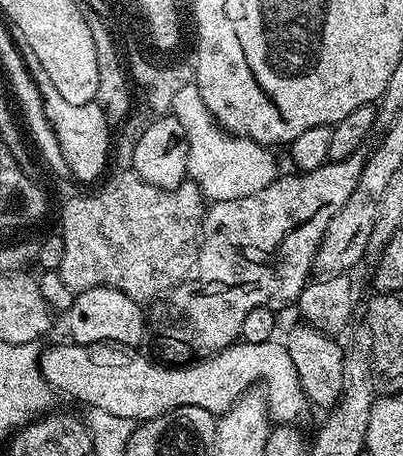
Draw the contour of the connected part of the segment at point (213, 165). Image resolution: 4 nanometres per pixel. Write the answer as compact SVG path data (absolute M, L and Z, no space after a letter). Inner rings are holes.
M197 82L185 84L172 99L173 117L184 124L184 136L188 140L189 181L198 185L203 199L210 202L220 200L240 200L240 196L252 196L256 192L264 192L268 184L280 177L278 162L274 159L275 151L253 142L251 138L239 138L229 134L218 125L217 120L208 112L208 104L204 104L204 96L200 96Z

